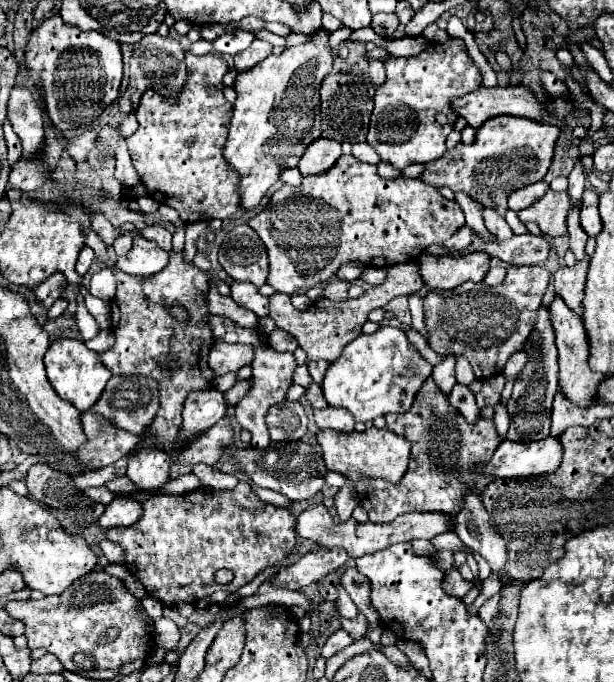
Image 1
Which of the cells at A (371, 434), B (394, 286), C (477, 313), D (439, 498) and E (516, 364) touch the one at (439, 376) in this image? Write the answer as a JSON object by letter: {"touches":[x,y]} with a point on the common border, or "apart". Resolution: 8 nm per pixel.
{"A":"apart","B":"apart","C":{"touches":[450,352]},"D":{"touches":[438,387]},"E":"apart"}

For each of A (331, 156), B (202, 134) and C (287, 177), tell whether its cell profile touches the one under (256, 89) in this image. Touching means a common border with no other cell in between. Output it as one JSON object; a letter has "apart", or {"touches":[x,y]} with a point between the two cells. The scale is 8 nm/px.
{"A":{"touches":[305,148]},"B":{"touches":[228,161]},"C":{"touches":[284,169]}}

